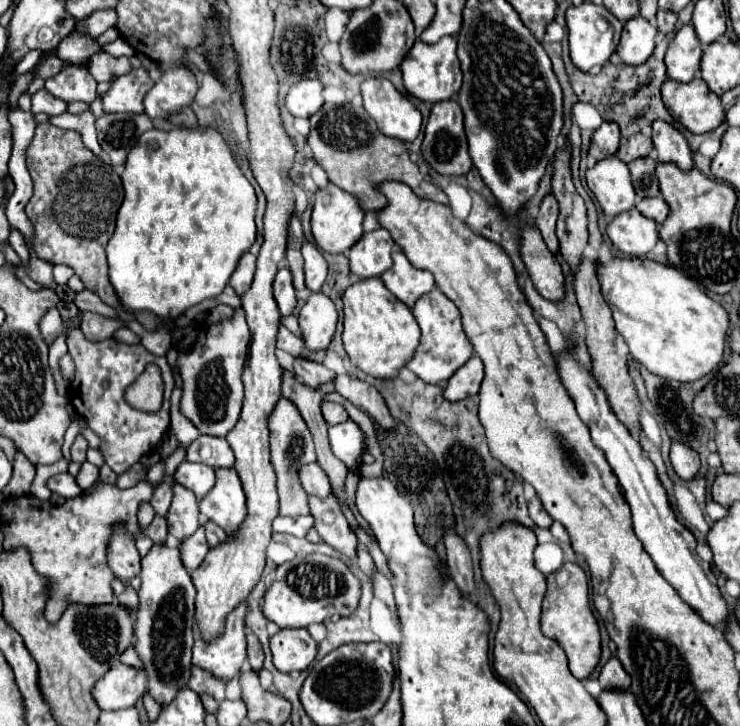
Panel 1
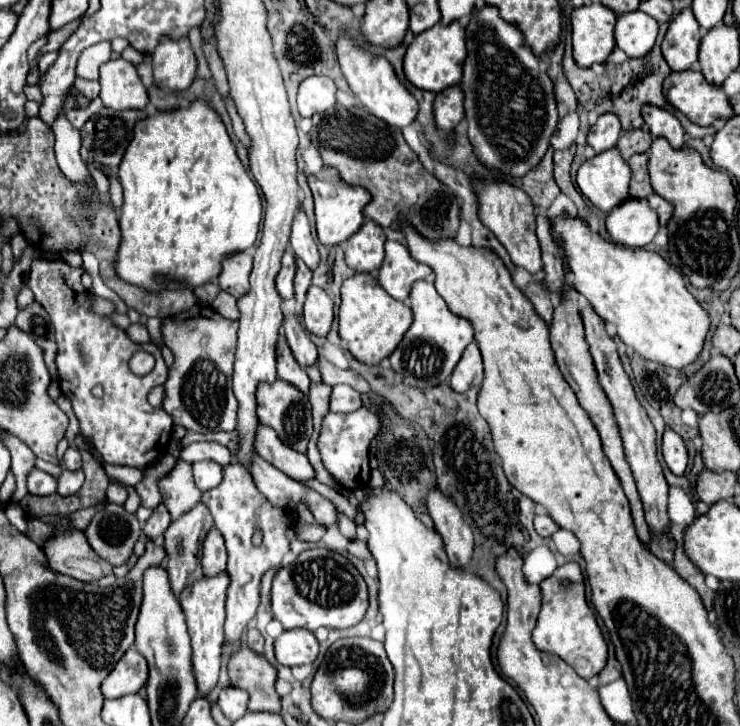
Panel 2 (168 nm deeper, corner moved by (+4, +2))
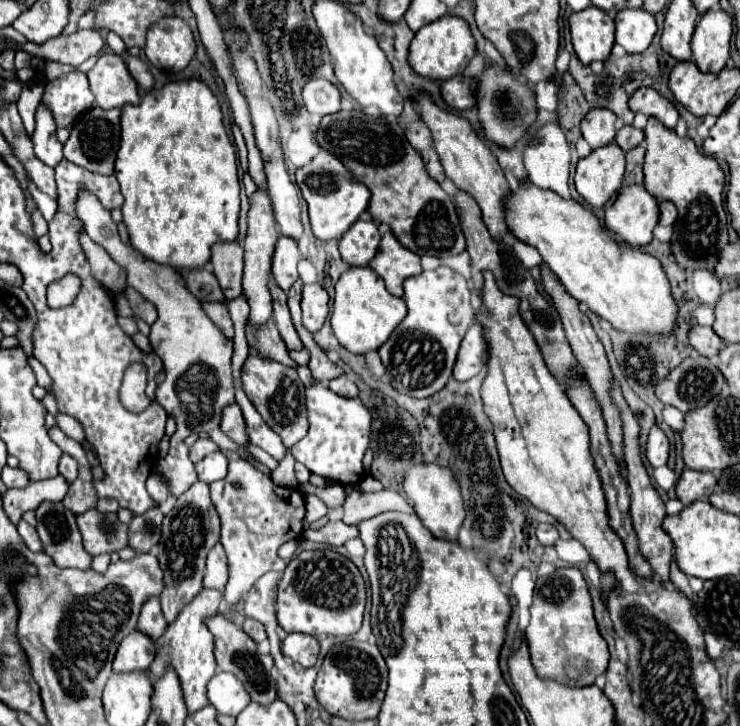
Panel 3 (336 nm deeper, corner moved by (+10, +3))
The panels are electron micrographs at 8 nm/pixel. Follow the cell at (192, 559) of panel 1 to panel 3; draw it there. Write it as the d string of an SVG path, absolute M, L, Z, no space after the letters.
M196 481L188 491L184 491L174 509L164 517L162 541L158 545L158 561L166 575L166 591L160 595L162 613L168 623L172 623L180 611L200 593L202 577L206 567L208 551L220 541L220 517L210 499L210 487L204 481Z

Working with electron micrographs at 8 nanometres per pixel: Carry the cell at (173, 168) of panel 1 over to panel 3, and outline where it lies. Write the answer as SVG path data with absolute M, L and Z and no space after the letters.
M184 79L184 81L168 81L162 89L152 89L142 95L138 105L124 105L122 107L122 131L120 131L120 149L116 155L116 169L114 175L122 187L124 195L124 223L130 233L130 245L138 249L144 257L156 261L156 263L168 263L176 269L180 267L202 267L206 261L210 261L210 247L220 241L236 241L238 237L238 213L240 213L240 183L238 183L238 165L236 165L236 151L234 145L224 129L222 111L218 105L218 99L210 91L210 87L200 79Z

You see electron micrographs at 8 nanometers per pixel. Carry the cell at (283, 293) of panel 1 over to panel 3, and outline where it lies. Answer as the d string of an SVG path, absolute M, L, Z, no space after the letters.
M282 235L276 243L274 257L272 257L272 277L282 287L282 291L288 291L292 283L298 279L298 261L302 259L298 251L298 243L286 235Z

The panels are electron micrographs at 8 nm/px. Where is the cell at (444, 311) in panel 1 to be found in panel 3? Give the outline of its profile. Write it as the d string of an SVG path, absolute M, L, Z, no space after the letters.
M438 267L434 271L422 271L420 275L404 281L404 301L408 315L398 329L378 349L392 387L408 397L430 397L438 393L452 377L456 353L468 327L476 319L468 281L450 267Z

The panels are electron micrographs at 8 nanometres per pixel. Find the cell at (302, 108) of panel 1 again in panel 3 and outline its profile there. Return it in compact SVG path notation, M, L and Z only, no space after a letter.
M314 79L306 83L304 91L304 105L310 113L318 115L330 115L340 111L340 91L336 85L332 85L326 79Z

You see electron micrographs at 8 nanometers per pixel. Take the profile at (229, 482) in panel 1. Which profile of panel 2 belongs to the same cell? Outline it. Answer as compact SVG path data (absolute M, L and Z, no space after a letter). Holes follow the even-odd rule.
M228 464L224 468L222 482L206 490L202 494L202 504L208 506L214 526L222 532L228 548L228 574L230 574L230 588L228 588L228 600L226 600L226 646L232 646L240 640L244 634L248 622L254 618L256 608L260 604L258 592L260 592L260 576L268 568L278 568L282 562L282 556L288 552L288 522L284 520L286 510L274 508L254 486L248 470L240 464ZM260 528L264 534L264 540L260 546L252 546L250 538L254 530Z

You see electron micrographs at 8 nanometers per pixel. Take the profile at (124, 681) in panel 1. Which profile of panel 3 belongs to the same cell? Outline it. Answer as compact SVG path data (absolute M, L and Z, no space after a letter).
M132 631L122 639L118 647L114 671L148 669L152 661L154 661L154 641L140 631Z

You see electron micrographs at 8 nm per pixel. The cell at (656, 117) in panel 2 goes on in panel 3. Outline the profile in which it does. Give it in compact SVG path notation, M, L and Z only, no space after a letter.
M640 87L632 97L630 97L630 109L632 111L642 111L648 117L656 117L662 125L668 129L676 127L678 121L678 111L670 99L654 91L652 87Z

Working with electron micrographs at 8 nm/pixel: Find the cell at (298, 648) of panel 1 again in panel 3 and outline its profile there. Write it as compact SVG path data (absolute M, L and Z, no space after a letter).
M290 633L282 641L282 653L290 657L294 663L300 663L302 667L312 667L318 659L320 645L312 635L302 633Z

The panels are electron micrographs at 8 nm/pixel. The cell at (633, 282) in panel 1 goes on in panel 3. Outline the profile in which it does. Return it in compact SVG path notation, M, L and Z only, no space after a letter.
M528 177L520 181L520 187L516 191L510 191L502 199L502 205L510 233L518 241L532 245L542 255L544 265L560 279L568 295L572 295L576 301L586 303L596 315L608 319L614 329L650 331L650 335L664 335L666 331L674 329L676 303L670 295L670 283L660 261L636 247L626 245L624 241L612 239L608 231L600 227L600 221L592 209L580 205L574 199L564 199L550 189L540 189Z

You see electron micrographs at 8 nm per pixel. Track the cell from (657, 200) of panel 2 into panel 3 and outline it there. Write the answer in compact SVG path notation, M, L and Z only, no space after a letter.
M660 201L660 225L672 225L676 221L676 207L670 201Z

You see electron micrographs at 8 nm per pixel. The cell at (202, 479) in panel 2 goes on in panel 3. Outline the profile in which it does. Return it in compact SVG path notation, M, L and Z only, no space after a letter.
M214 451L214 453L206 455L200 463L196 463L198 479L204 483L212 483L212 481L222 479L226 475L226 469L228 469L228 459L222 451Z

